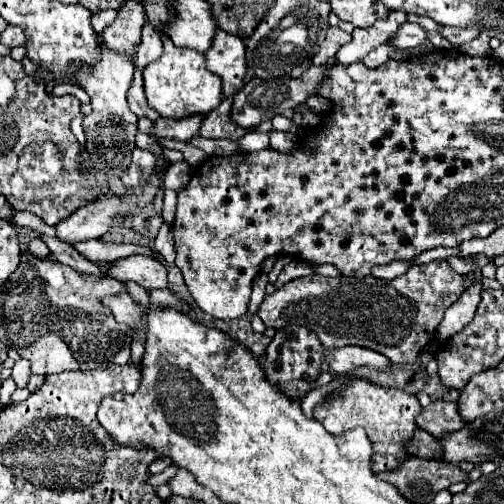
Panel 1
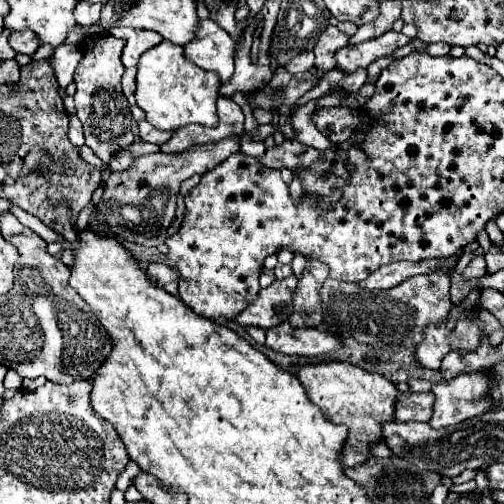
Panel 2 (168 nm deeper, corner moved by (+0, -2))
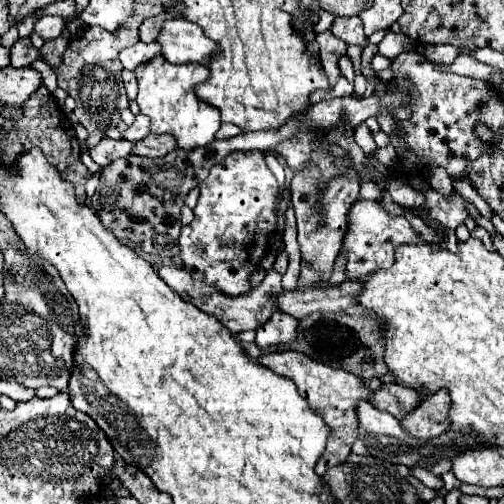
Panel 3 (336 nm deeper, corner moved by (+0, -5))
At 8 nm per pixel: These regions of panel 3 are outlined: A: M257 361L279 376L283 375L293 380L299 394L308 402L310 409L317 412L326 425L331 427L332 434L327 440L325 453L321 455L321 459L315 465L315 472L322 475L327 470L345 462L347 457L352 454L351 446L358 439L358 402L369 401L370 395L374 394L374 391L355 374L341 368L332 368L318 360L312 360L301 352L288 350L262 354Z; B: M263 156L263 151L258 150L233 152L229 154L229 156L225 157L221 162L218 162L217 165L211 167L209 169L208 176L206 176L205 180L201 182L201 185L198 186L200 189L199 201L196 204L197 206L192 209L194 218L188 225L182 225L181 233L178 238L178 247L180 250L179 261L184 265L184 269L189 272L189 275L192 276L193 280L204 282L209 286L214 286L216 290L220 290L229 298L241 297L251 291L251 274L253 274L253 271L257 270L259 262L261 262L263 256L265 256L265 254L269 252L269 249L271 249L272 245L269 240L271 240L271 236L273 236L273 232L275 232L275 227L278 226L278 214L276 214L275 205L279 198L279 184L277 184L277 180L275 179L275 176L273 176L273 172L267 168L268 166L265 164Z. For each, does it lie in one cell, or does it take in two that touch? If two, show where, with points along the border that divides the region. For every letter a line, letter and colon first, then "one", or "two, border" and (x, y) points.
A: one
B: one

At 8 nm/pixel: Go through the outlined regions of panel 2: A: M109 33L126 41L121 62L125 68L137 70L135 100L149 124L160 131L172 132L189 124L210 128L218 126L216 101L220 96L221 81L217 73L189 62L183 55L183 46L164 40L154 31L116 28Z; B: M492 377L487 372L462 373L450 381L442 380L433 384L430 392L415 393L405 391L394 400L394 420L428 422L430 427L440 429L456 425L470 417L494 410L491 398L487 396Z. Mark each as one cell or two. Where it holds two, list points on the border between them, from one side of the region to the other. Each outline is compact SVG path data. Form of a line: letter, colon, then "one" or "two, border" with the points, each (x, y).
A: two, border (163, 40), (149, 48), (137, 60), (136, 67)
B: two, border (429, 392), (433, 395), (433, 402), (431, 407), (432, 413), (428, 421)

